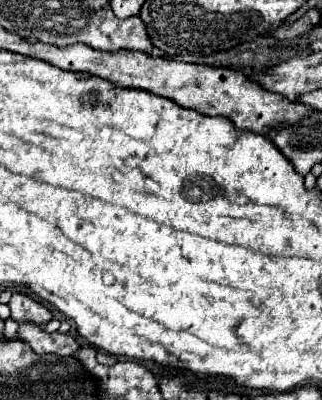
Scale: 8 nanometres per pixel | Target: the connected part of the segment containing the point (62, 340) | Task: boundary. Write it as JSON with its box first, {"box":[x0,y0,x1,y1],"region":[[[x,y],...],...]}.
{"box":[17,321,79,355],"region":[[[21,321],[17,337],[27,341],[35,353],[55,353],[55,355],[73,355],[79,349],[79,343],[69,333],[47,333],[41,325],[31,321]]]}

